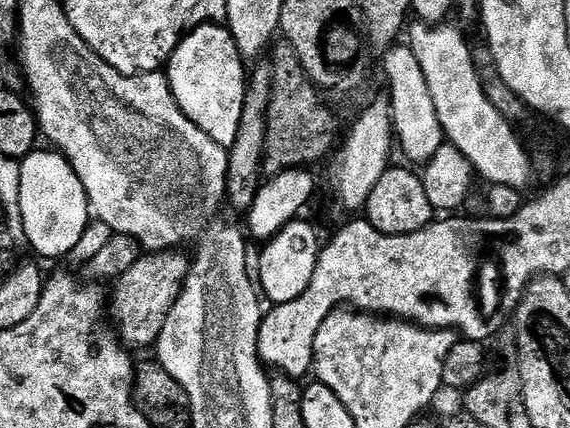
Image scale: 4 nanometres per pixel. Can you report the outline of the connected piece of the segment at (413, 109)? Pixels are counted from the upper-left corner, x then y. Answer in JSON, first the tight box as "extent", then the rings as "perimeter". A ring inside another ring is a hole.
{"extent":[381,44,445,164],"perimeter":[[[396,44],[382,55],[381,62],[383,74],[387,77],[387,86],[391,89],[391,122],[398,149],[399,146],[403,149],[403,154],[409,161],[426,164],[433,152],[445,145],[445,137],[429,94],[429,87],[425,82],[425,75],[421,72],[420,61],[414,56],[409,45]]]}

